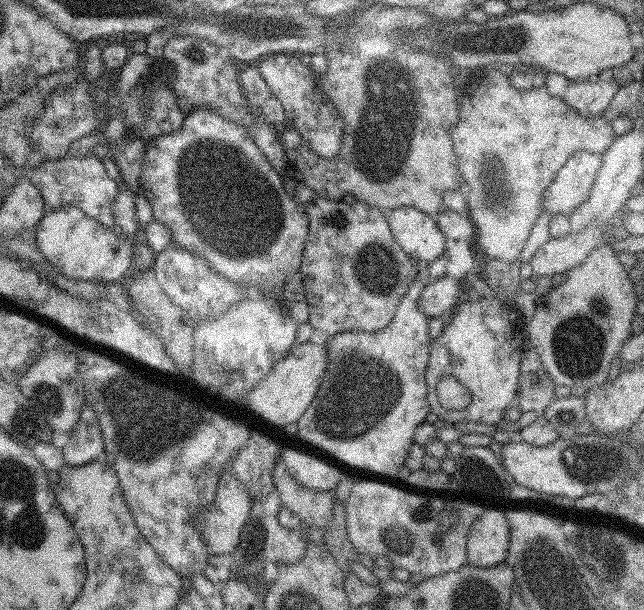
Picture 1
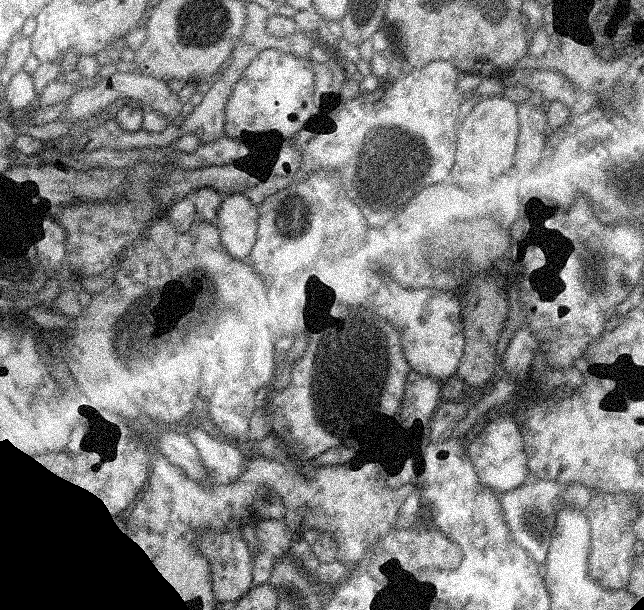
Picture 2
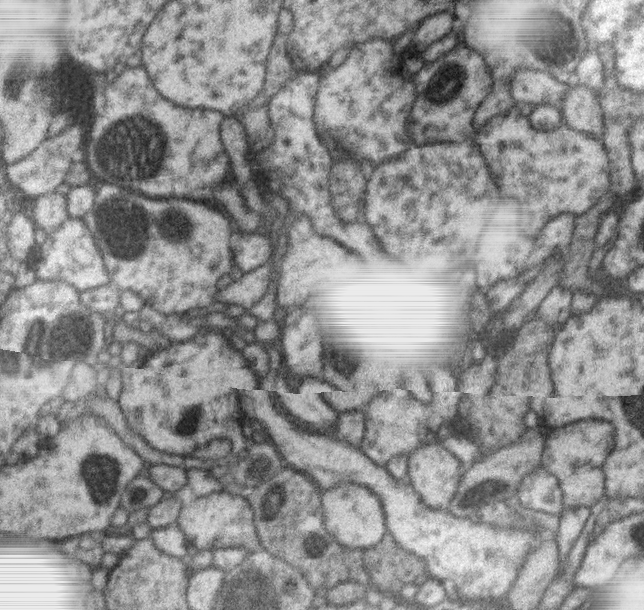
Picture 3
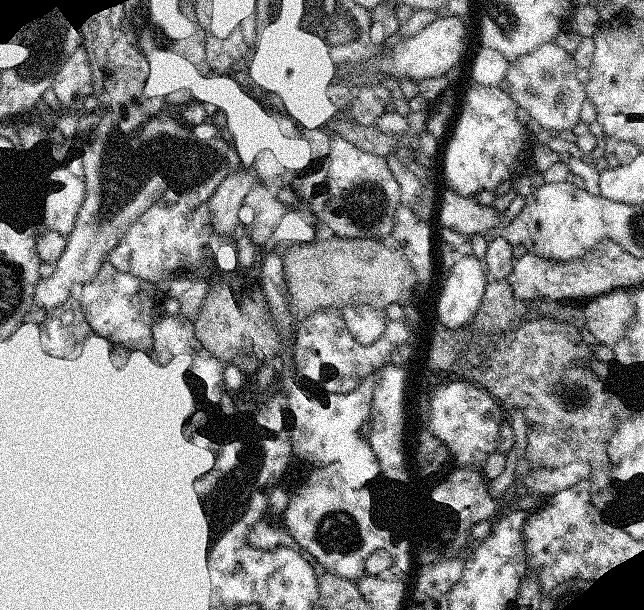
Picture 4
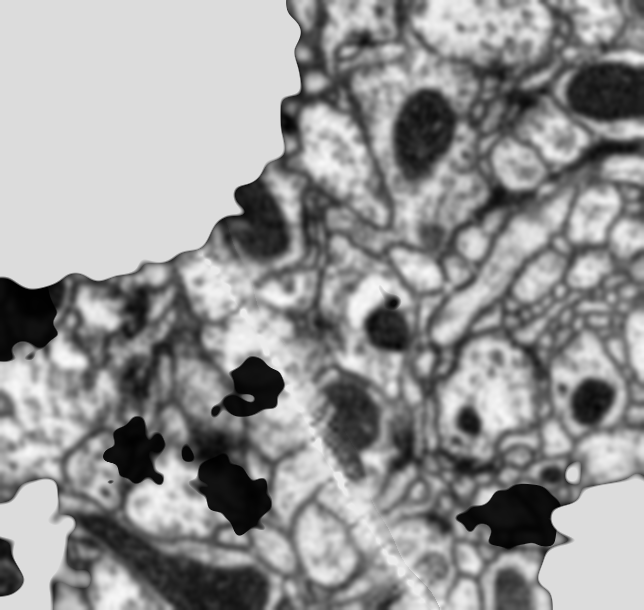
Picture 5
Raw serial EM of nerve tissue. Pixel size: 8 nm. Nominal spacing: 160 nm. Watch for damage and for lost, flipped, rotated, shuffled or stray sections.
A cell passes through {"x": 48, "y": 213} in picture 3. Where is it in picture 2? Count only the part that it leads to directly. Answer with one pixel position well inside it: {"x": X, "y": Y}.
{"x": 154, "y": 92}

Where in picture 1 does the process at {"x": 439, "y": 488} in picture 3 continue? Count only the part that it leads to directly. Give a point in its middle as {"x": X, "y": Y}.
{"x": 280, "y": 400}

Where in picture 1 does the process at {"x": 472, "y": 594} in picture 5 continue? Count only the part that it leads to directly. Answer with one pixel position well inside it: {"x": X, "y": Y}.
{"x": 489, "y": 542}

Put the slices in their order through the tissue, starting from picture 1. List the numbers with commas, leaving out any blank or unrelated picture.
1, 2, 5, 4, 3

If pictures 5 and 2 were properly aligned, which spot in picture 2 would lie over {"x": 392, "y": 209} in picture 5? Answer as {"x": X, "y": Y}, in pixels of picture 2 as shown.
{"x": 219, "y": 301}

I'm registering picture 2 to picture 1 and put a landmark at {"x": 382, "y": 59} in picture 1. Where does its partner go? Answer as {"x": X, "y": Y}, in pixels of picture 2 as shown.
{"x": 135, "y": 358}

